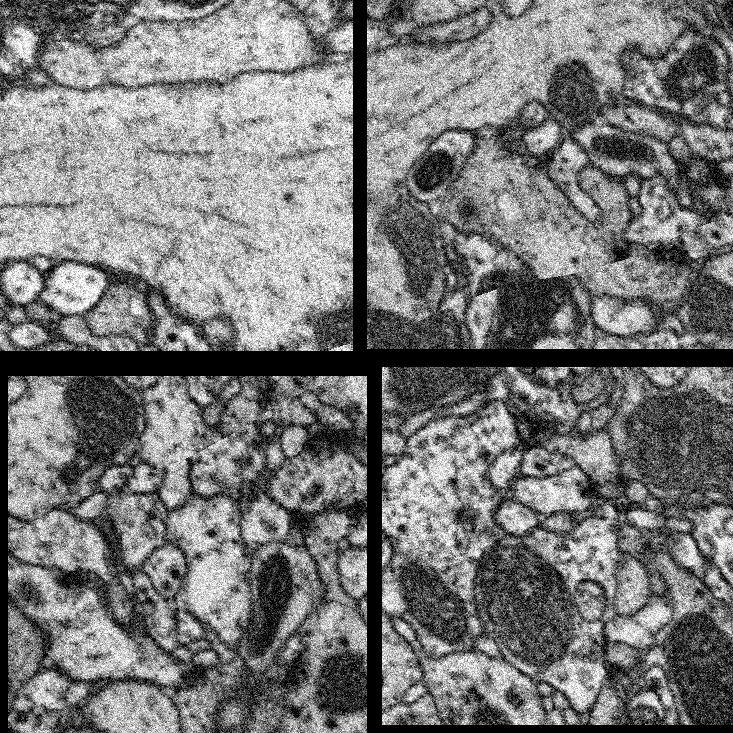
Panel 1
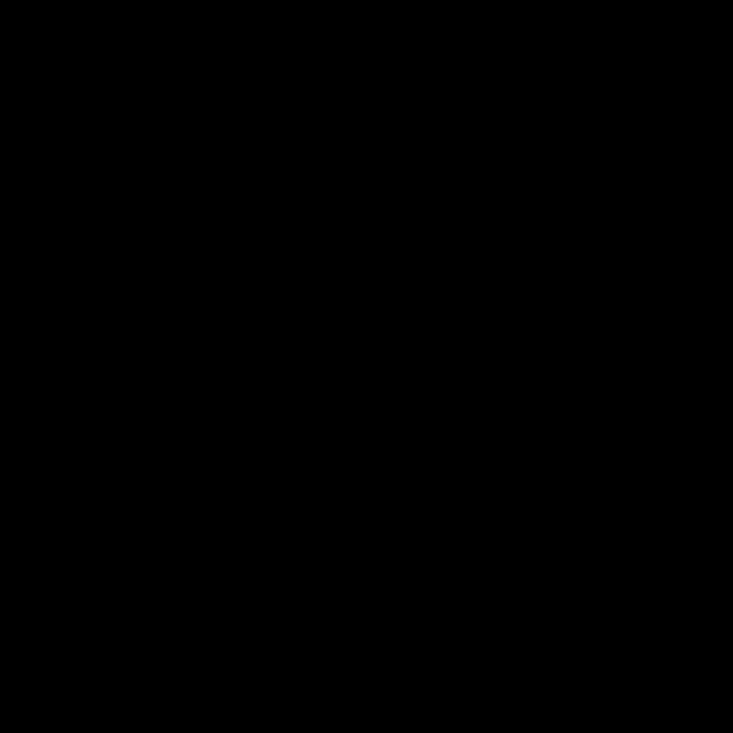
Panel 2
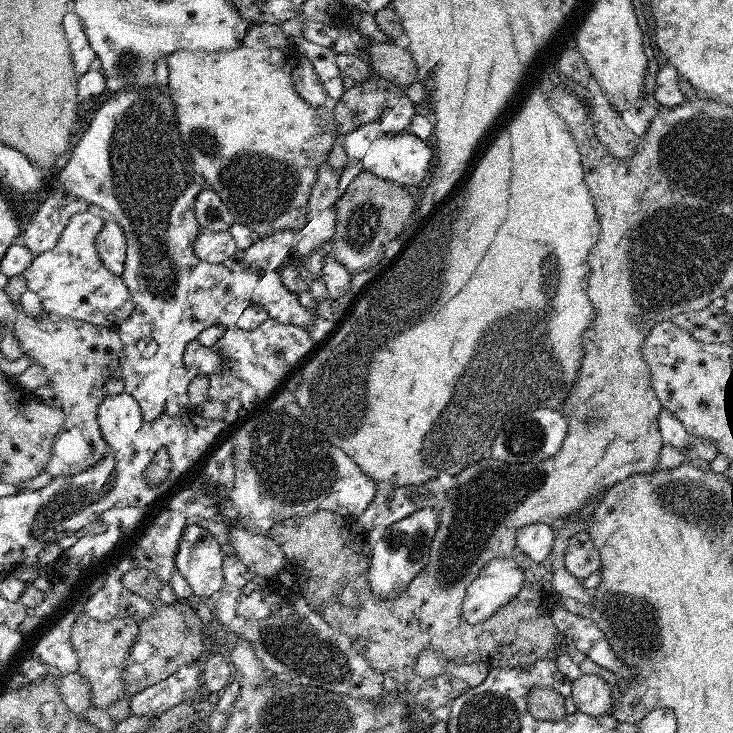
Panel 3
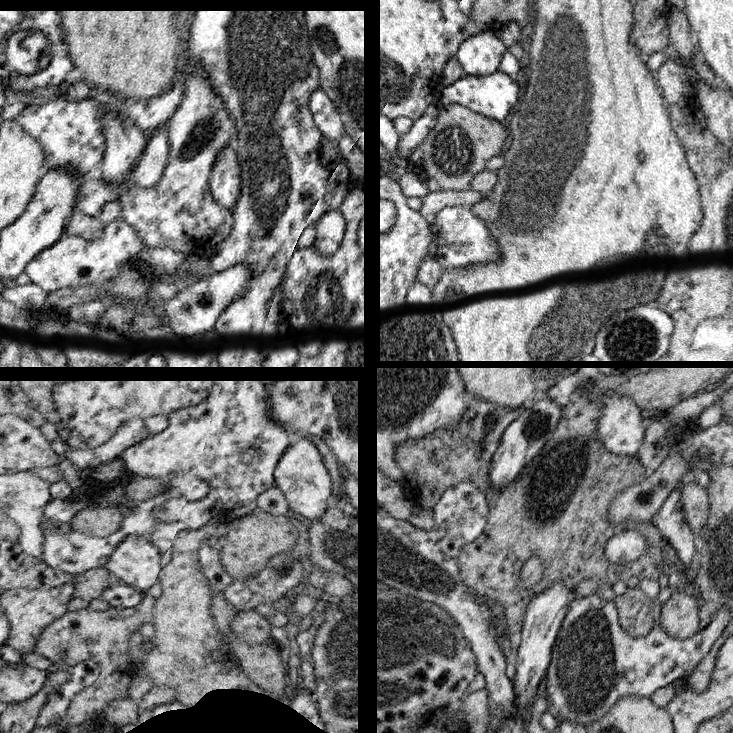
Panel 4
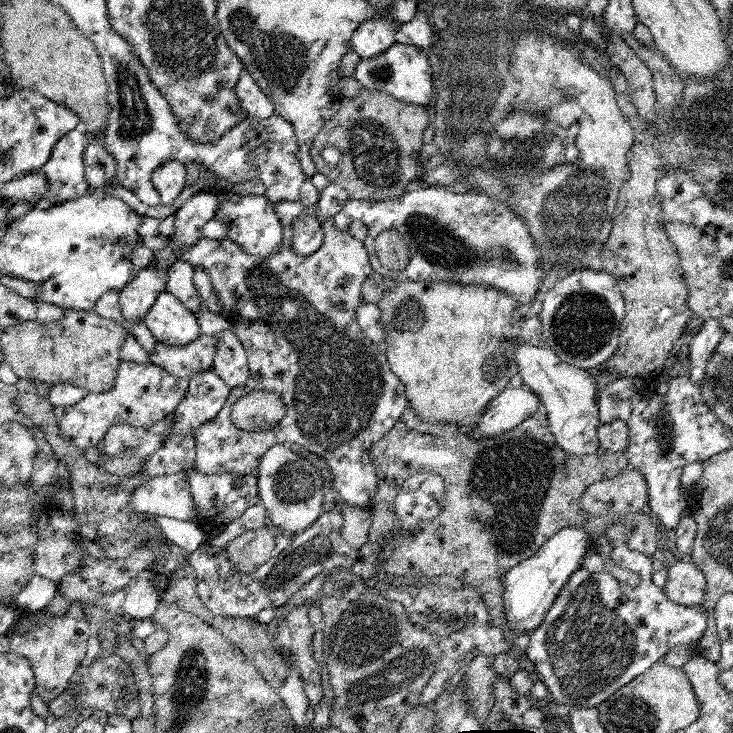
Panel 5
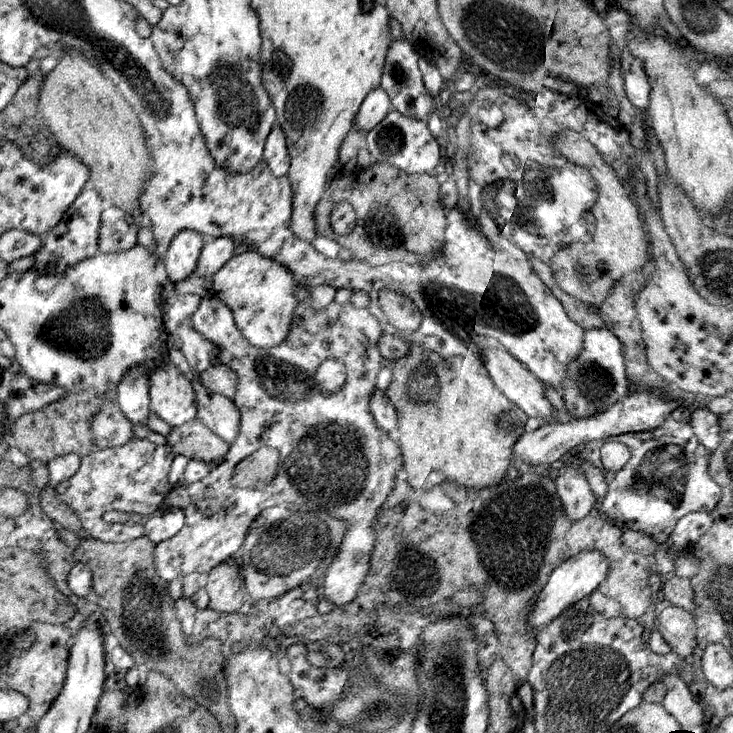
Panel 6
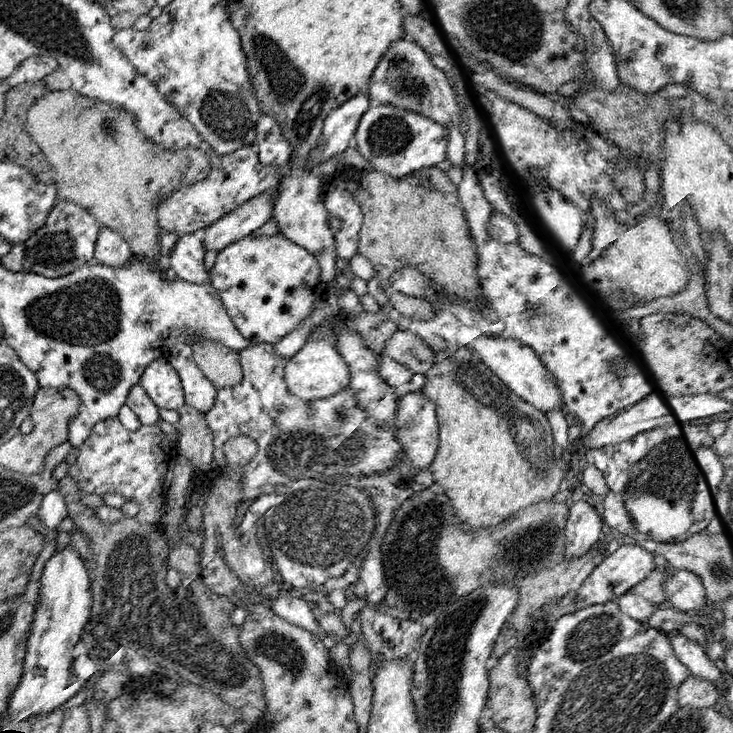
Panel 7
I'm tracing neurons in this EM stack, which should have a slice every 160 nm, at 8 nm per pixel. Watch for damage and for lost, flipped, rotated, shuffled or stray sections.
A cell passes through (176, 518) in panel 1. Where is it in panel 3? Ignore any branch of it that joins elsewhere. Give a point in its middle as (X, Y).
(74, 283)

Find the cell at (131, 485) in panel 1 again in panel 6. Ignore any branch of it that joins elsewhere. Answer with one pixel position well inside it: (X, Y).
(276, 151)

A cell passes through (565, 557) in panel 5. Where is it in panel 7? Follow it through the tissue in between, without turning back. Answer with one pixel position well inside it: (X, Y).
(617, 573)

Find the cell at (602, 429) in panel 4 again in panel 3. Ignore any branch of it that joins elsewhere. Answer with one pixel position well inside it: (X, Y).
(537, 542)

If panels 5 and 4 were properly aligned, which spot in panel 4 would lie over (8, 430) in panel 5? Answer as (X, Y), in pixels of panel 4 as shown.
(20, 405)

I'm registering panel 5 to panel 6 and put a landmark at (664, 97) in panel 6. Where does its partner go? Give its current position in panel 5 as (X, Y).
(664, 21)

